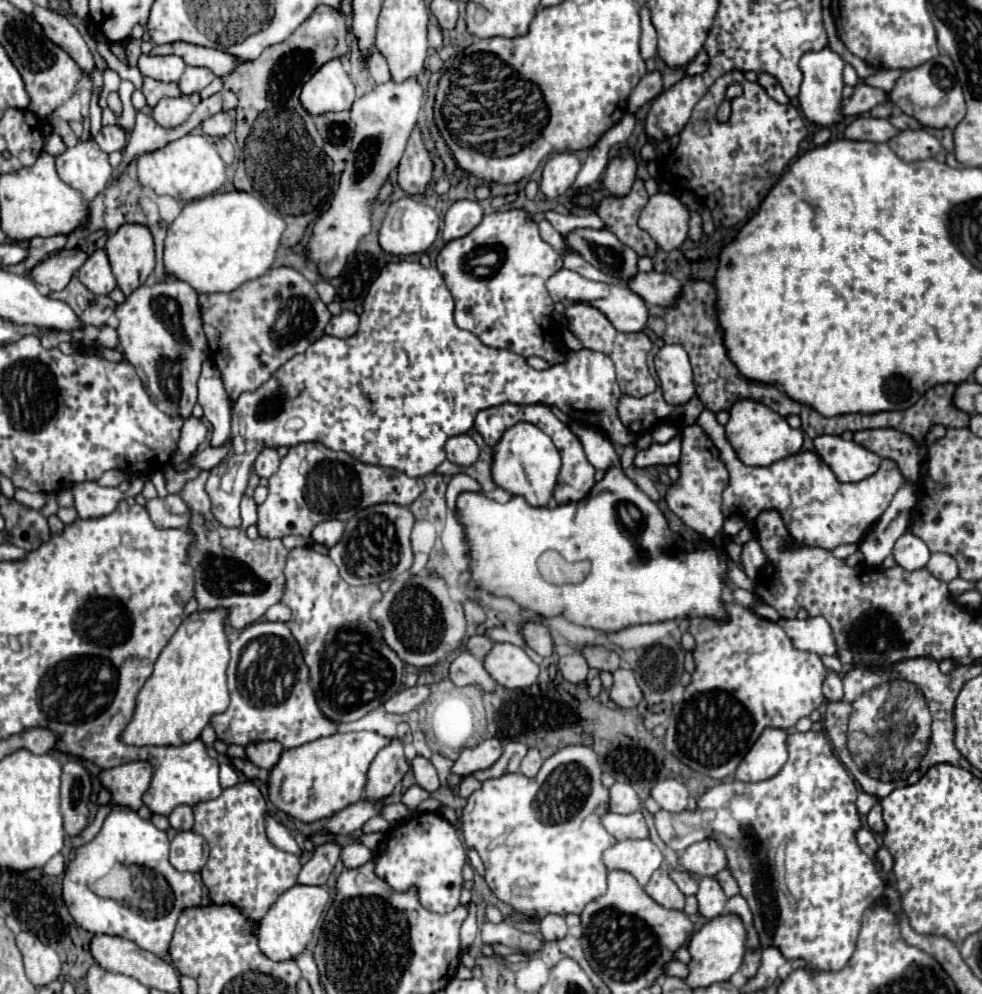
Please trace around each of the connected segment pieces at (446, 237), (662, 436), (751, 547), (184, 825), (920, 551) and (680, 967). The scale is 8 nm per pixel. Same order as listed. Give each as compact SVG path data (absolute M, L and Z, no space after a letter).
M472 200L454 202L444 216L444 228L442 228L444 244L466 236L470 230L474 230L474 226L478 226L478 222L482 222L482 216L484 210L480 202L472 202Z
M660 424L660 426L654 430L654 438L656 438L656 442L668 442L676 432L678 432L678 430L676 430L674 426L670 426L670 424Z
M750 540L750 542L744 544L744 548L742 548L742 564L744 564L744 572L750 578L754 578L754 574L768 564L768 556L762 550L758 540Z
M180 804L180 806L176 806L176 808L170 812L168 820L170 820L170 826L172 826L174 830L178 830L178 832L180 832L180 830L190 830L192 824L194 824L192 808L186 806L186 804Z
M906 532L898 538L896 546L894 546L894 560L904 566L904 570L918 570L924 568L926 562L930 560L930 550L928 546L916 538L914 534Z
M670 960L670 962L664 966L664 974L666 974L666 976L684 978L684 976L686 976L686 964L682 964L682 962L678 962L678 960Z

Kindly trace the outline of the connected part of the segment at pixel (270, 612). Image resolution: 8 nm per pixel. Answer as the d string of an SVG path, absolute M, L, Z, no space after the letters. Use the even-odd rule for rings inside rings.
M282 602L270 606L266 610L266 620L272 620L272 622L288 622L290 620L290 608L284 606Z

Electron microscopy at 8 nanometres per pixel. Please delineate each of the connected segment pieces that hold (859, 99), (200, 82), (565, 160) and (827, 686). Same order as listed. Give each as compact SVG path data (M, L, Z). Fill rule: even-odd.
M856 84L854 94L842 100L842 116L860 116L868 112L874 104L886 102L886 98L888 94L878 88L872 88L868 84Z
M188 66L178 82L178 88L182 92L182 96L190 96L190 94L198 94L202 88L206 88L210 82L214 80L214 74L206 68L192 68Z
M570 152L556 154L544 166L540 190L544 192L546 198L554 200L554 198L566 194L566 190L576 180L578 172L580 172L580 162L574 154L570 154Z
M828 670L822 690L829 702L842 698L842 678L840 678L840 674L834 672L834 670Z

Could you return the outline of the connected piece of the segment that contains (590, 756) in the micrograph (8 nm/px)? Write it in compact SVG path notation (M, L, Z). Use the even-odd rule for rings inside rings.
M566 746L566 748L558 750L556 754L552 754L542 764L540 772L534 778L526 778L524 774L506 774L502 778L486 780L486 782L482 782L482 788L476 790L468 798L468 804L464 806L462 816L458 818L458 822L454 826L456 826L456 830L460 830L466 846L476 848L476 852L480 854L480 858L484 862L484 868L486 868L486 876L484 878L486 878L486 884L490 886L490 890L502 902L510 904L516 912L526 914L526 916L546 916L546 914L566 916L566 914L580 914L588 902L592 902L594 898L598 898L598 896L602 896L606 892L606 866L602 862L602 852L606 848L610 848L616 840L600 824L600 816L604 812L608 812L608 790L602 786L600 774L602 774L602 768L600 768L600 762L598 762L598 758L596 758L596 754L594 754L592 748L588 748L588 746Z

